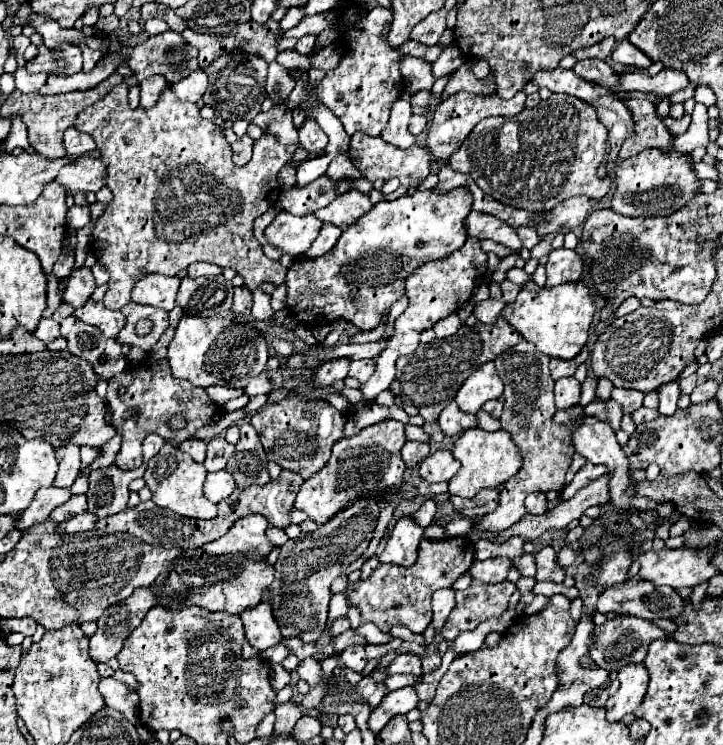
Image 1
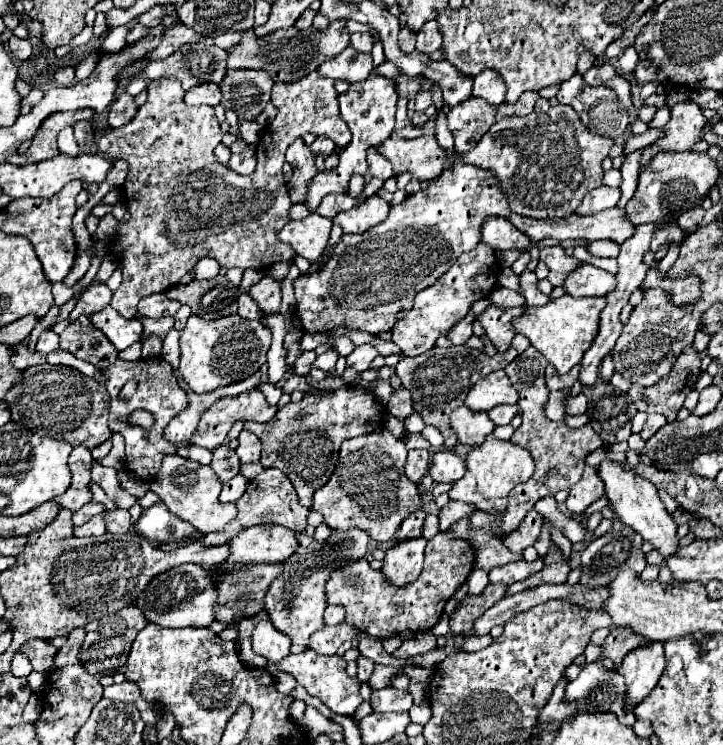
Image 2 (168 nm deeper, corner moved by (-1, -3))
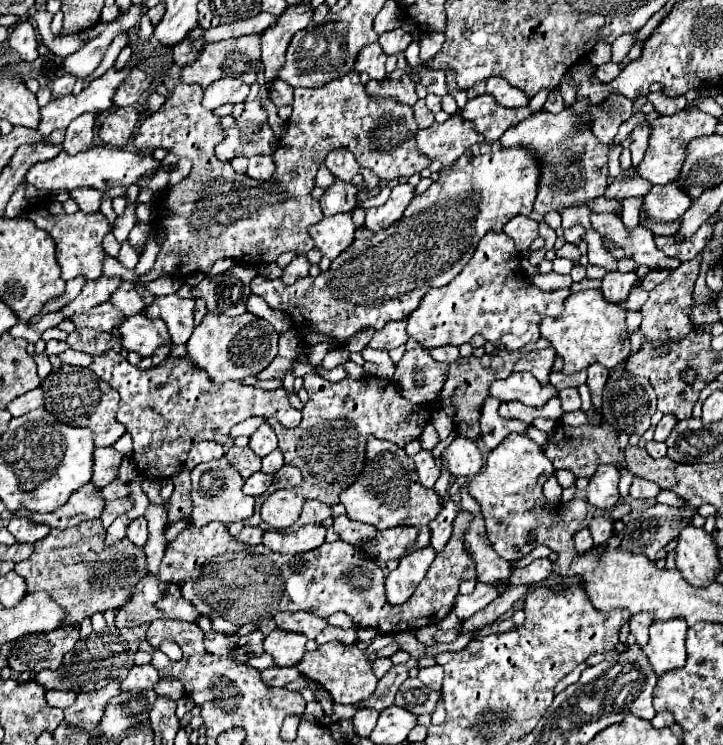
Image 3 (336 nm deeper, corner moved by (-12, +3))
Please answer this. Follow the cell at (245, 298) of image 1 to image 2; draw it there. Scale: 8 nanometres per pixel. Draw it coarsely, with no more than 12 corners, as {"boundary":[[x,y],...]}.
{"boundary":[[265,275],[251,297],[265,315],[279,313],[281,281]]}

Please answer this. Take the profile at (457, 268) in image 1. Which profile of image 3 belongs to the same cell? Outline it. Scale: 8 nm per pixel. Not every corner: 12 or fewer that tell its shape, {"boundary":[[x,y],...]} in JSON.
{"boundary":[[506,233],[430,289],[406,333],[422,347],[474,333],[514,351],[568,289],[526,285]]}

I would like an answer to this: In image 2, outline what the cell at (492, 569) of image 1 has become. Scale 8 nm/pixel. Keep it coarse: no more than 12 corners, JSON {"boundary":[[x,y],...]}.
{"boundary":[[541,559],[515,561],[489,573],[493,583],[511,585],[541,571]]}

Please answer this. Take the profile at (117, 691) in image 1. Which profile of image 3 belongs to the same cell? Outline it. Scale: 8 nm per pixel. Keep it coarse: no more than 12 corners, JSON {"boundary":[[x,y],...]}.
{"boundary":[[152,665],[132,667],[122,691],[154,689],[160,681]]}

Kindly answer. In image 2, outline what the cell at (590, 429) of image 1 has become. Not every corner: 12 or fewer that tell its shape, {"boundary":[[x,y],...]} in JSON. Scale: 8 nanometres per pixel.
{"boundary":[[603,461],[599,475],[617,517],[665,559],[677,525],[657,487]]}

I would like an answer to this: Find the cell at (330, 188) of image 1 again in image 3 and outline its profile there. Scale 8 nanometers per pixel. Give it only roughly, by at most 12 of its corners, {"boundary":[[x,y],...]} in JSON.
{"boundary":[[394,69],[382,81],[368,81],[370,97],[402,105],[418,101],[408,73]]}

